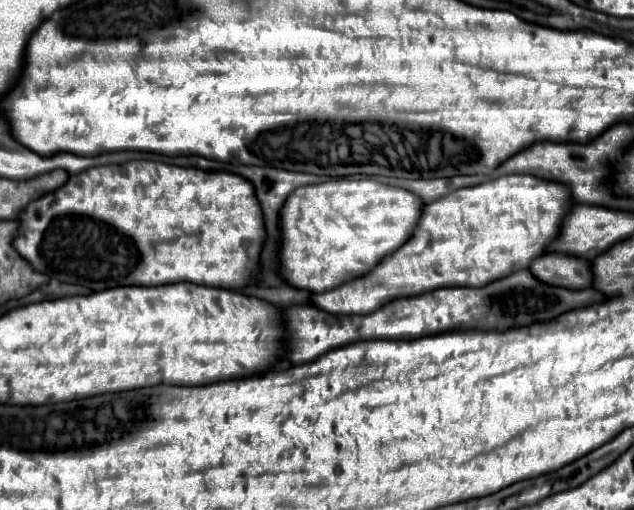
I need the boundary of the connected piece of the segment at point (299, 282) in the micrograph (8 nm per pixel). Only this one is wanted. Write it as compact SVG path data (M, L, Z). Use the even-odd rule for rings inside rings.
M373 179L299 187L281 209L283 275L293 287L315 293L359 279L413 237L421 213L423 199L419 195Z

